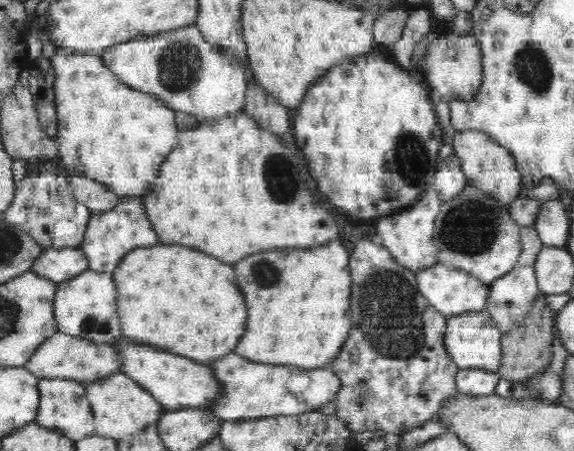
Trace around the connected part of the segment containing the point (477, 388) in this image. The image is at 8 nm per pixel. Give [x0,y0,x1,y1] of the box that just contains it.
[455,369,501,396]

